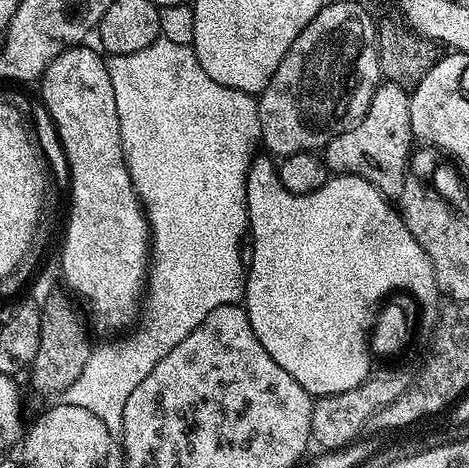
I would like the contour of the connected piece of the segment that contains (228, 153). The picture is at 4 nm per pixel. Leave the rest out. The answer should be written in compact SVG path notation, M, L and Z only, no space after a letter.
M166 39L155 40L146 50L138 50L134 54L125 56L108 56L106 63L110 82L114 86L116 95L116 105L118 106L118 122L120 123L120 137L122 138L122 150L126 158L126 166L130 170L132 184L136 187L137 194L140 195L140 203L144 205L144 214L148 218L150 229L150 263L148 265L148 279L146 281L146 303L142 308L142 324L144 320L144 329L136 332L133 336L125 335L123 338L116 338L113 344L97 343L92 349L90 358L86 366L82 366L82 374L74 378L70 387L62 393L63 403L70 406L82 406L82 410L90 410L90 414L95 414L101 420L102 426L114 438L122 437L122 410L126 410L126 398L186 334L190 334L204 321L206 314L213 310L218 310L218 306L230 306L231 304L240 304L244 298L244 282L246 279L246 269L242 266L240 257L240 244L246 238L248 232L248 203L246 202L246 178L248 177L248 168L252 164L254 149L252 143L260 140L260 106L257 97L251 92L243 92L237 88L228 88L225 84L214 82L206 70L198 62L196 53L192 51L187 44L170 42Z

